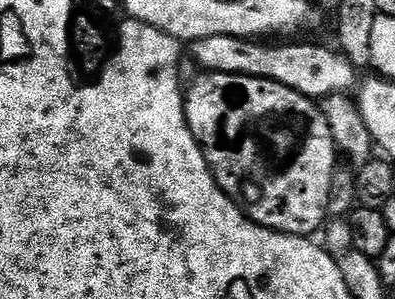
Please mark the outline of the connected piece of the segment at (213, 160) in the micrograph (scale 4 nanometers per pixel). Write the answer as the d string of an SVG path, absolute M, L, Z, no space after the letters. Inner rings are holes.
M203 72L191 86L185 90L183 112L187 115L187 126L195 138L195 143L203 147L203 155L207 158L207 166L211 169L211 175L217 180L217 184L229 198L232 198L236 206L255 222L258 226L264 226L275 230L278 234L298 234L311 236L324 225L327 213L327 201L331 195L331 182L337 178L335 172L335 156L337 149L331 140L331 134L327 128L325 116L320 107L310 98L283 84L277 84L268 78L254 78L248 74L224 74L222 72Z

